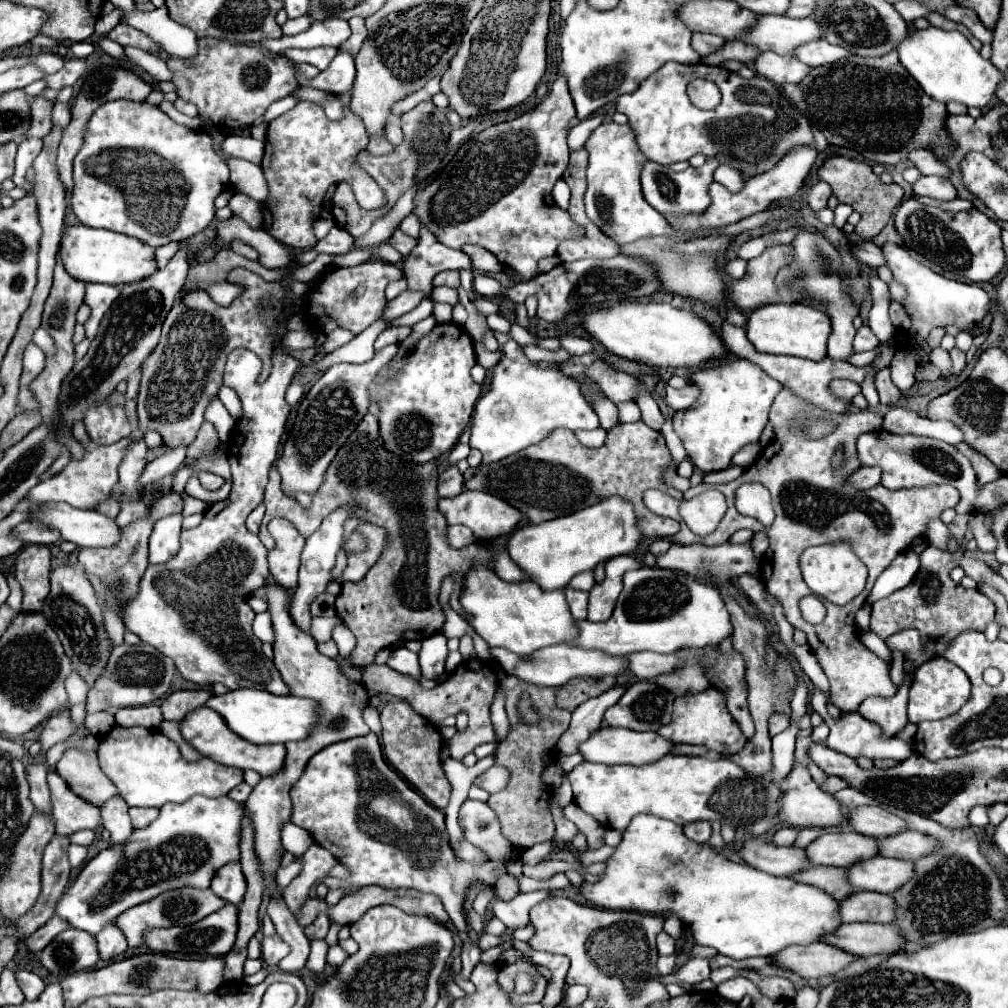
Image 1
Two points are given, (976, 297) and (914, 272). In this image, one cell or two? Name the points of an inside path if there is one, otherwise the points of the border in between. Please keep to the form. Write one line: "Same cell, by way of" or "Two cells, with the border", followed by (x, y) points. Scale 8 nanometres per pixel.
Same cell, by way of (945, 297)

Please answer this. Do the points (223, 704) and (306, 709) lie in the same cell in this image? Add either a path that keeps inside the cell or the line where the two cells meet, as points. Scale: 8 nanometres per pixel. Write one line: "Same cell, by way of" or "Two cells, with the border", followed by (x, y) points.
Same cell, by way of (302, 709)

